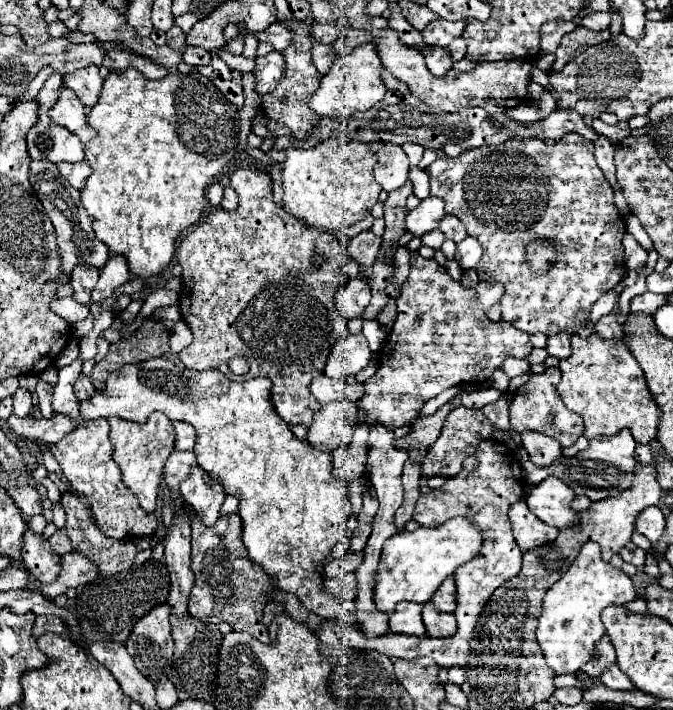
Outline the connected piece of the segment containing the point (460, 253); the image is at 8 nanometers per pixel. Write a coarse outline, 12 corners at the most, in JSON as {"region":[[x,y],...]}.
{"region":[[474,237],[456,245],[462,269],[474,269],[482,257],[482,245]]}

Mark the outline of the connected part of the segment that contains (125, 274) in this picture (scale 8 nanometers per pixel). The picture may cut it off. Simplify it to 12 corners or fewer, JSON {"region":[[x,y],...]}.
{"region":[[114,255],[100,269],[92,303],[108,299],[130,279],[126,259]]}

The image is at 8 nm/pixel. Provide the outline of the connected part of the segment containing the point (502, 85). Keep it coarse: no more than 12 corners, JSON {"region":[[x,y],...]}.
{"region":[[396,31],[382,65],[424,103],[490,113],[526,103],[532,63],[482,61],[434,77]]}

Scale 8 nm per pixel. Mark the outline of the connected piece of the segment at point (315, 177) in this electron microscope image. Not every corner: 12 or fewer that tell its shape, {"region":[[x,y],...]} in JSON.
{"region":[[366,143],[288,147],[290,215],[342,231],[382,187]]}

